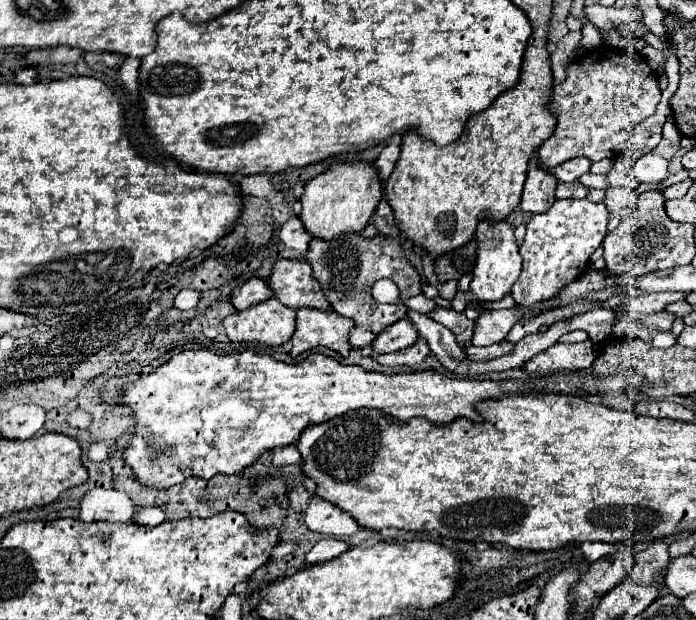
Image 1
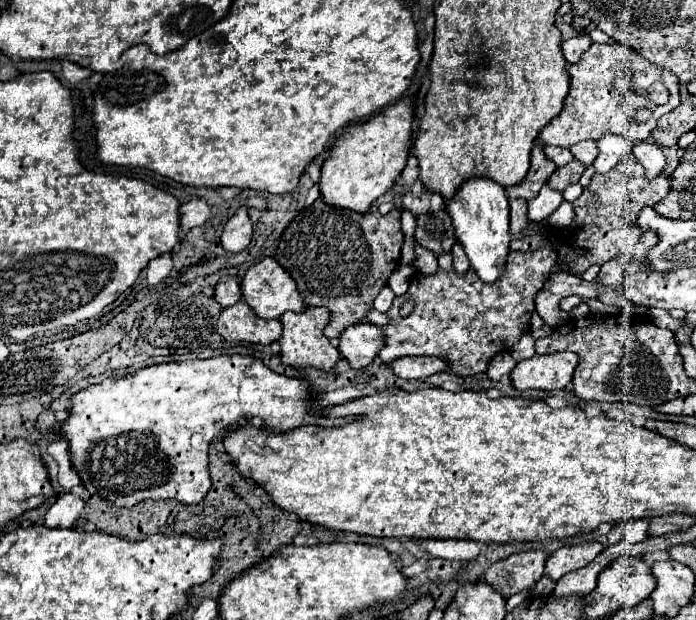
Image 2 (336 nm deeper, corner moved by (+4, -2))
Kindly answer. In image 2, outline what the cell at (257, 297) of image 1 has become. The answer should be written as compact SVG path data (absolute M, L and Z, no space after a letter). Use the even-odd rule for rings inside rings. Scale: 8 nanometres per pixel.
M223 276L219 280L219 284L215 286L215 300L227 308L227 306L233 306L235 302L241 300L241 288L239 288L239 282L237 278L233 276Z

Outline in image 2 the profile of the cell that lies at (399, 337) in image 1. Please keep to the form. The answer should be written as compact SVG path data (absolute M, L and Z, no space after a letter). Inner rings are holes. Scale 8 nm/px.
M369 322L353 324L351 328L345 328L339 336L339 352L355 370L369 366L383 348L383 344L385 336L381 328Z

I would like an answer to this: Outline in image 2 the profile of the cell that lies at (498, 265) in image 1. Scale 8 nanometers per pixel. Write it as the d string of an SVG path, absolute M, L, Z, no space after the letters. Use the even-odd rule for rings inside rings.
M471 178L459 186L457 194L447 200L447 214L455 224L455 236L465 248L471 268L483 282L495 282L505 268L509 254L509 200L505 196L505 188L495 184L495 180L487 178Z

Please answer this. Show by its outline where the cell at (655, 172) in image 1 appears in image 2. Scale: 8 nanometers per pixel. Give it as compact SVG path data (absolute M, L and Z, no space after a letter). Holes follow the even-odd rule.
M619 134L601 136L601 138L597 140L597 150L599 150L599 154L597 154L595 162L593 162L595 170L597 170L599 174L609 172L623 156L631 154L631 148L633 148L633 142L627 140L627 138L623 138L623 136L619 136Z

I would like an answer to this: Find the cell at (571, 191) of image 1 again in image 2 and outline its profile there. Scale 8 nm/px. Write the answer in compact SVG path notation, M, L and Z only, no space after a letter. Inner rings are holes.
M573 158L569 164L565 164L565 166L557 168L557 172L555 172L555 174L551 174L551 178L549 178L549 182L547 182L547 184L549 184L551 188L555 188L555 190L563 192L569 184L579 182L579 178L581 178L583 170L585 170L585 166L583 166L579 160L575 160L575 158Z

